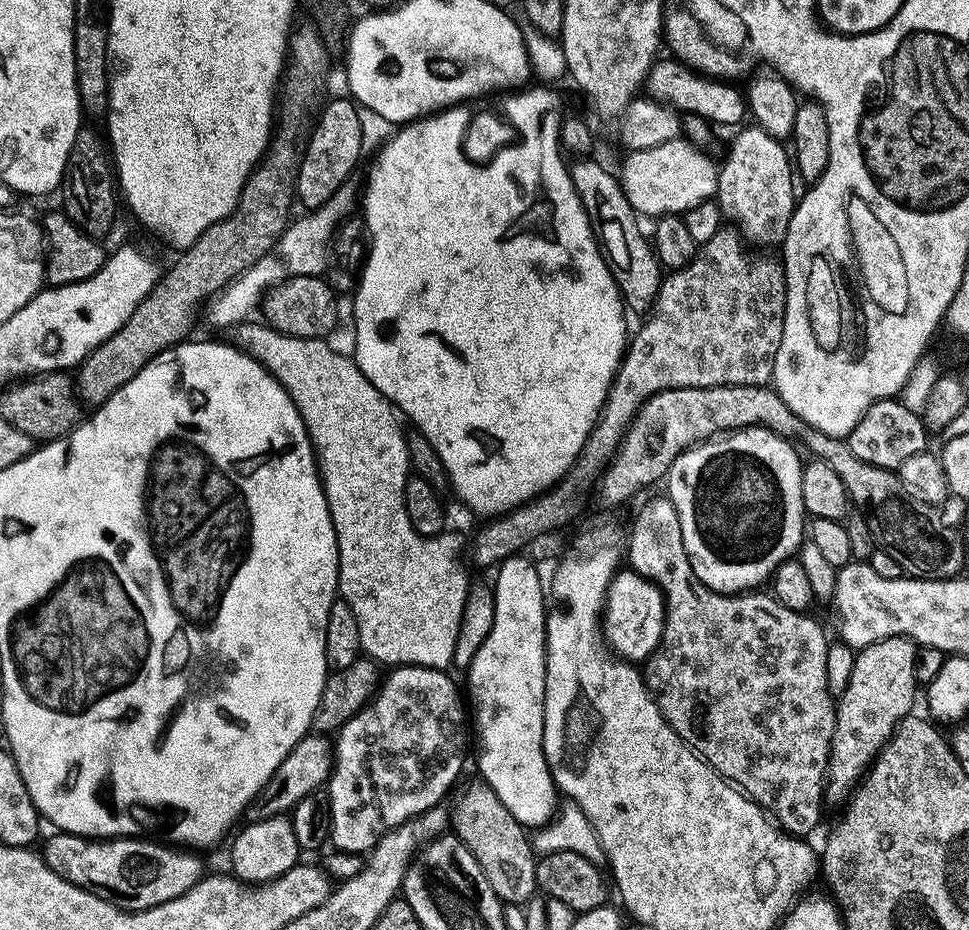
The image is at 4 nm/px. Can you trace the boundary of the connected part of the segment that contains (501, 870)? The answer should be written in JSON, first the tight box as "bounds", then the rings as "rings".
{"bounds":[454,782,538,906],"rings":[[[477,782],[461,794],[456,812],[454,808],[454,832],[470,850],[470,854],[474,854],[478,866],[482,866],[482,874],[486,874],[486,882],[490,882],[490,890],[494,890],[494,894],[505,905],[524,906],[532,895],[537,895],[538,856],[533,841],[527,836],[529,833],[526,828],[511,816],[487,784]]]}

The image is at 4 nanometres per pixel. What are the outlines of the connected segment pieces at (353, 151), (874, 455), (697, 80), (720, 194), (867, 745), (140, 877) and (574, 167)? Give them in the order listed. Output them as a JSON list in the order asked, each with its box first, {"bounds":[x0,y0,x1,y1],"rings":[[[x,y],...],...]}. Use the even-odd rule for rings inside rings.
[{"bounds":[294,99,364,209],"rings":[[[345,99],[332,100],[328,105],[325,103],[319,109],[318,115],[307,133],[306,143],[303,145],[300,157],[300,166],[296,169],[296,190],[294,193],[295,199],[299,203],[301,200],[305,204],[303,206],[305,209],[322,207],[338,189],[345,187],[351,181],[348,179],[351,178],[352,171],[355,170],[356,163],[360,160],[360,151],[364,148],[364,124],[360,121],[362,112],[351,99]]]},{"bounds":[846,398,930,470],"rings":[[[881,398],[864,411],[861,420],[851,425],[852,432],[846,436],[846,441],[854,454],[862,462],[872,463],[881,470],[899,469],[906,458],[925,451],[929,447],[930,433],[924,426],[921,413],[906,410],[896,398]]]},{"bounds":[644,58,743,125],"rings":[[[675,58],[657,59],[644,83],[645,93],[658,102],[667,104],[680,112],[700,116],[711,125],[739,125],[743,116],[742,94],[734,88],[735,85],[718,78],[706,77],[695,69],[688,67]],[[741,108],[741,111],[740,111]]]},{"bounds":[714,126,797,246],"rings":[[[759,126],[751,127],[739,129],[741,132],[733,138],[724,156],[724,164],[722,160],[719,165],[720,177],[714,199],[721,213],[727,219],[729,216],[733,220],[731,223],[749,241],[761,240],[764,244],[780,246],[784,243],[788,223],[796,208],[797,198],[790,182],[794,164],[788,160],[785,145],[777,137]]]},{"bounds":[824,636,918,805],"rings":[[[904,636],[876,640],[856,652],[854,670],[846,690],[836,704],[836,725],[828,755],[828,775],[824,799],[830,805],[843,805],[872,767],[876,755],[896,730],[896,725],[913,711],[918,685],[912,667],[917,643]]]},{"bounds":[42,831,206,912],"rings":[[[61,831],[52,835],[56,836],[50,837],[42,849],[44,863],[50,866],[50,870],[58,873],[63,880],[69,880],[79,888],[93,892],[98,898],[107,900],[115,908],[121,908],[123,912],[141,912],[162,902],[170,902],[170,898],[178,898],[193,888],[206,872],[195,851],[169,846],[152,838],[85,838]]]},{"bounds":[570,158,662,314],"rings":[[[576,158],[571,161],[570,171],[574,190],[586,210],[596,245],[608,264],[614,282],[620,287],[621,297],[629,309],[641,314],[647,313],[656,303],[660,292],[662,265],[656,259],[655,251],[646,232],[640,229],[641,217],[632,209],[624,188],[615,175],[612,176],[596,160]]]}]

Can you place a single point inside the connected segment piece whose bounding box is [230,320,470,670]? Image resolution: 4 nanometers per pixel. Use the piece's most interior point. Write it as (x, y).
(407, 591)

